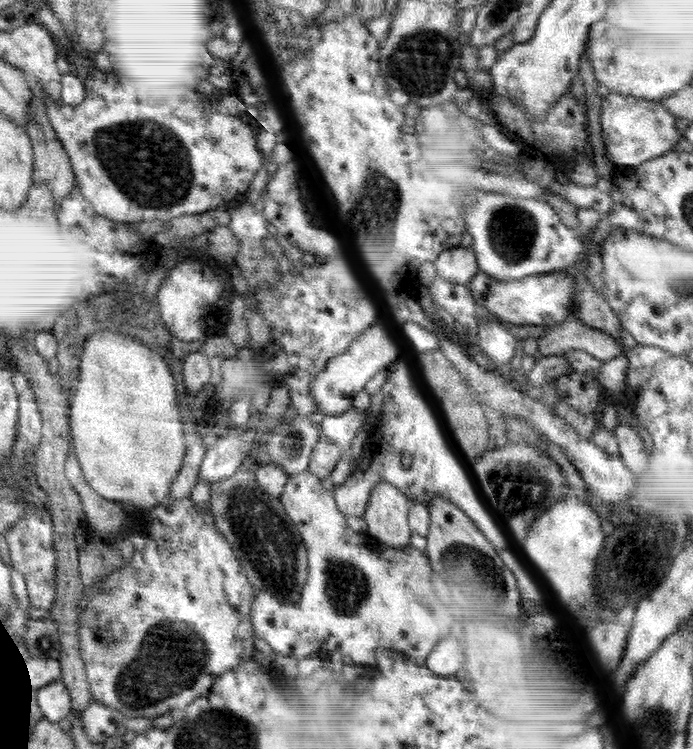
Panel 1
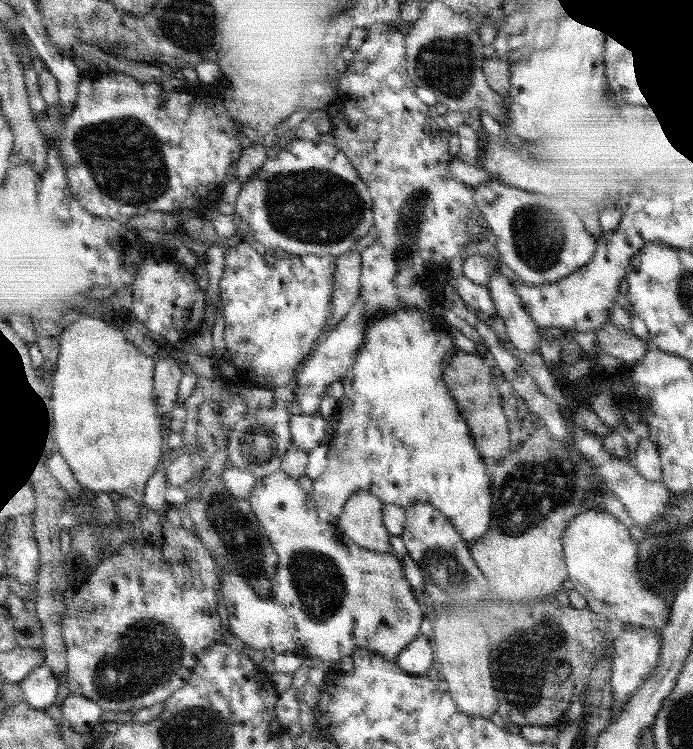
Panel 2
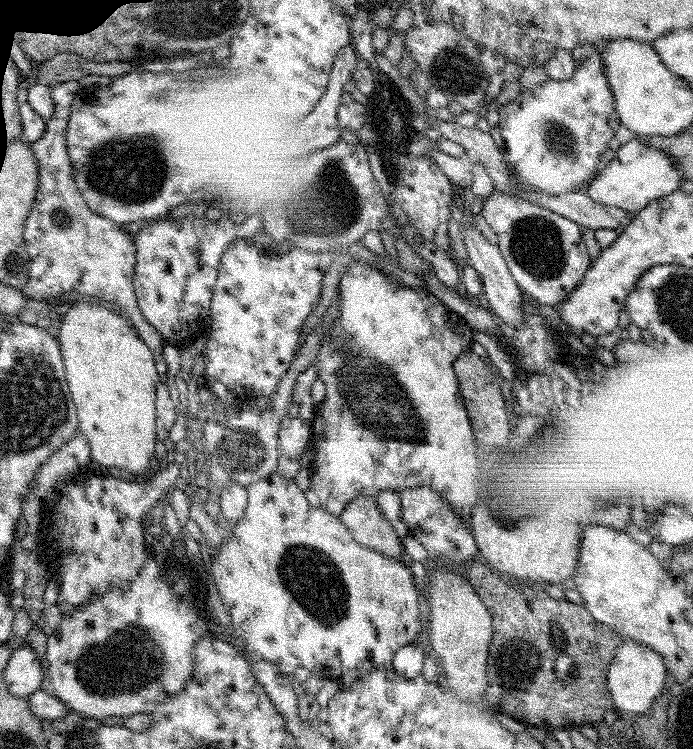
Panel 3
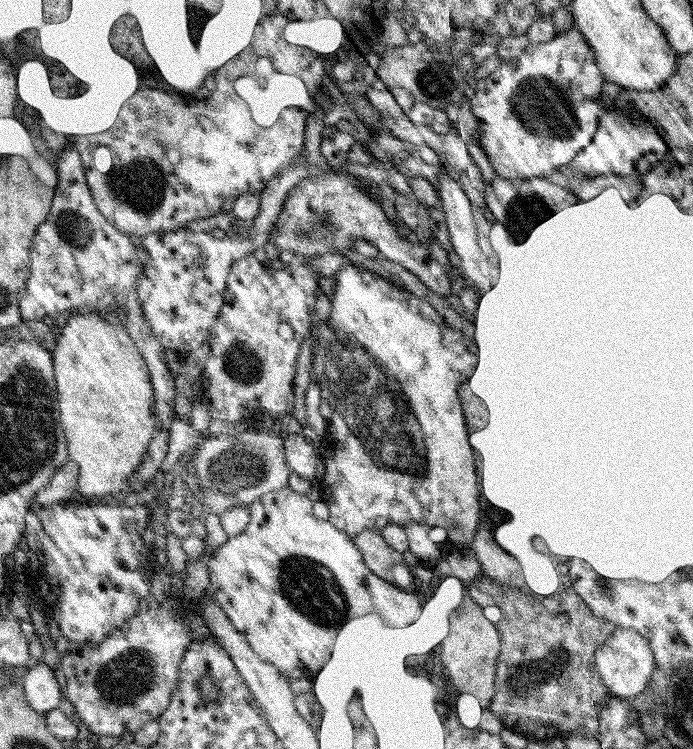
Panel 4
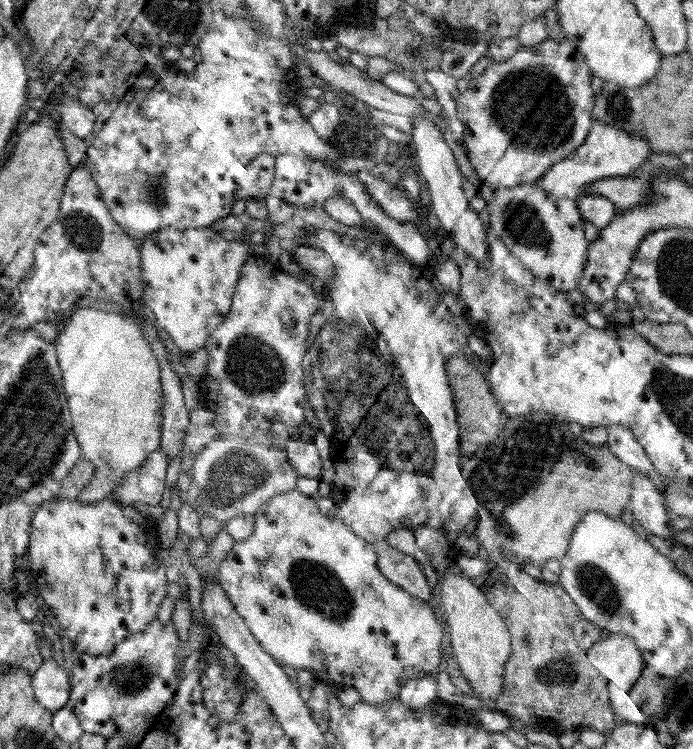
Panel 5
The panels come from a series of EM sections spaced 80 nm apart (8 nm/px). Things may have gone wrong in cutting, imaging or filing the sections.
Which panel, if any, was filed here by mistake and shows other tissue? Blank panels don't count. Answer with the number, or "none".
none

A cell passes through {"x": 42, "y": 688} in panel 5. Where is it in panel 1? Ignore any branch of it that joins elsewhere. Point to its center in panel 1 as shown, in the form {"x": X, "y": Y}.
{"x": 54, "y": 699}

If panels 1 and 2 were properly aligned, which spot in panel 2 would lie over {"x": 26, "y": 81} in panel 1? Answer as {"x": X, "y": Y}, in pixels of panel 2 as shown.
{"x": 4, "y": 76}

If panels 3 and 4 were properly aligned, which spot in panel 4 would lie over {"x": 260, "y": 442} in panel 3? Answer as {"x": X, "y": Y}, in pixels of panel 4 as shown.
{"x": 270, "y": 456}

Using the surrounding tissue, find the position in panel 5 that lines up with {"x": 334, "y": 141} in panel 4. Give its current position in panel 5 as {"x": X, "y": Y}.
{"x": 321, "y": 112}

